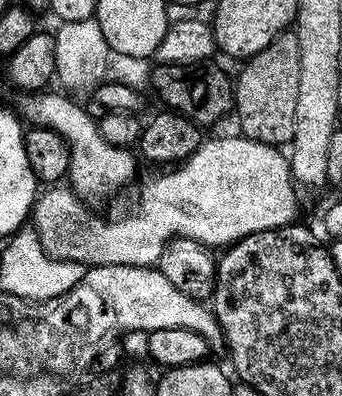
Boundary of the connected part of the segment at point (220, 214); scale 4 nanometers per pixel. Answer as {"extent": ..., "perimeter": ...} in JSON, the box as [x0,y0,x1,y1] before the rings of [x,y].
{"extent":[31,137,298,267],"perimeter":[[[244,137],[236,138],[206,138],[200,149],[184,160],[180,169],[170,170],[173,171],[170,175],[161,175],[158,179],[151,180],[141,191],[137,212],[134,215],[125,215],[122,219],[104,219],[101,215],[93,215],[92,209],[85,204],[88,202],[64,186],[57,185],[52,189],[42,190],[31,212],[32,230],[42,243],[42,249],[52,259],[79,262],[89,267],[153,267],[159,263],[165,244],[174,236],[191,238],[209,249],[216,249],[217,246],[220,248],[222,245],[232,244],[256,231],[274,231],[277,227],[290,226],[296,220],[293,218],[297,215],[298,191],[290,160],[286,156],[284,159],[274,144],[260,143]]]}

